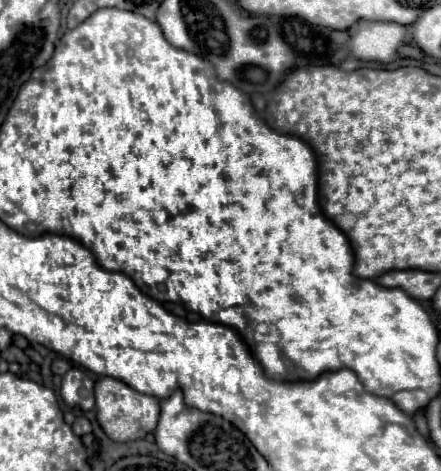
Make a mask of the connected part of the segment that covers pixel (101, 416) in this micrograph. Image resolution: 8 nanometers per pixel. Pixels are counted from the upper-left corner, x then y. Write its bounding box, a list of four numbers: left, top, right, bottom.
[94,376,160,442]

